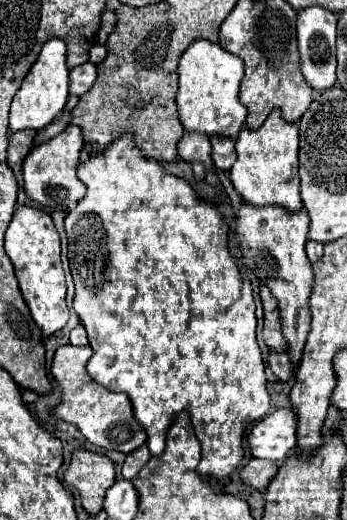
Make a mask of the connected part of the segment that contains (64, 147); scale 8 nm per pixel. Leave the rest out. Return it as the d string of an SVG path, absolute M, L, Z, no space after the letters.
M69 125L57 137L33 147L29 151L29 157L25 157L23 161L23 179L25 179L23 189L27 197L47 209L57 209L57 207L73 209L73 205L77 205L77 201L85 195L85 185L77 179L81 147L83 147L83 133L75 125Z

